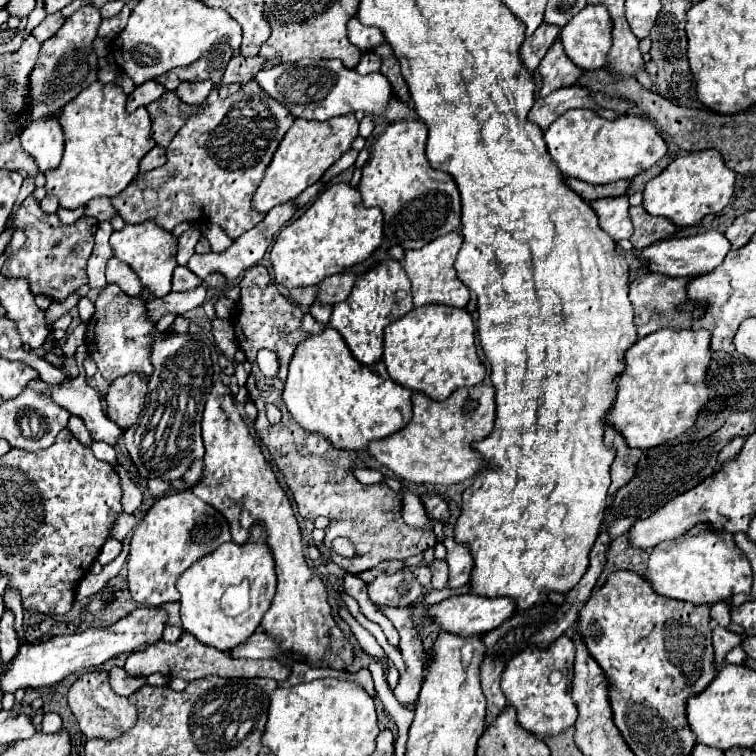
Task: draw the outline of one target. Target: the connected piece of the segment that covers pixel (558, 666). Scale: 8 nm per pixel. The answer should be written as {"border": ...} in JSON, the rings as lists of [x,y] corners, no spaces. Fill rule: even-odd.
{"border":[[[560,636],[556,638],[556,642],[552,642],[552,646],[548,646],[548,650],[532,646],[532,650],[524,650],[524,654],[512,658],[512,662],[508,662],[508,666],[504,668],[504,674],[500,678],[502,692],[506,700],[516,708],[518,724],[530,734],[554,736],[576,722],[578,718],[576,704],[570,692],[564,688],[564,684],[572,684],[572,670],[570,670],[572,664],[574,664],[574,642],[568,636]],[[554,670],[562,674],[562,680],[558,684],[550,684],[548,680],[548,676]]]}

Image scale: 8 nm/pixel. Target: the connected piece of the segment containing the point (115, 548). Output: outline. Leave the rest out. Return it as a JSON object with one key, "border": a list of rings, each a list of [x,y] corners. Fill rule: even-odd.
{"border":[[[108,538],[106,544],[102,546],[100,554],[98,554],[98,562],[100,562],[100,564],[112,562],[112,560],[120,554],[120,550],[122,550],[122,542],[120,542],[120,540],[114,540],[114,538]]]}

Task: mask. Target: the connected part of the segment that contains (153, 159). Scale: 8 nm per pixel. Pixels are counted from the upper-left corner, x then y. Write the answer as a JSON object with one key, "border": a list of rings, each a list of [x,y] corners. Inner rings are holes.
{"border":[[[156,146],[156,148],[152,148],[152,150],[142,158],[142,162],[140,162],[140,174],[142,174],[142,172],[148,172],[148,170],[152,170],[152,168],[164,166],[164,164],[166,164],[166,150],[160,148],[160,146]]]}

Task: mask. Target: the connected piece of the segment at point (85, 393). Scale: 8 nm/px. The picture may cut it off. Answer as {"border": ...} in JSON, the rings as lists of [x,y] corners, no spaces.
{"border":[[[84,376],[72,378],[62,386],[48,386],[46,382],[42,382],[38,378],[38,380],[30,382],[28,388],[48,390],[60,406],[64,406],[74,416],[84,420],[84,424],[88,426],[88,430],[92,434],[92,440],[102,440],[110,446],[118,444],[118,438],[122,436],[122,430],[112,420],[108,420],[108,416],[102,412],[100,394],[92,386],[86,384]]]}

